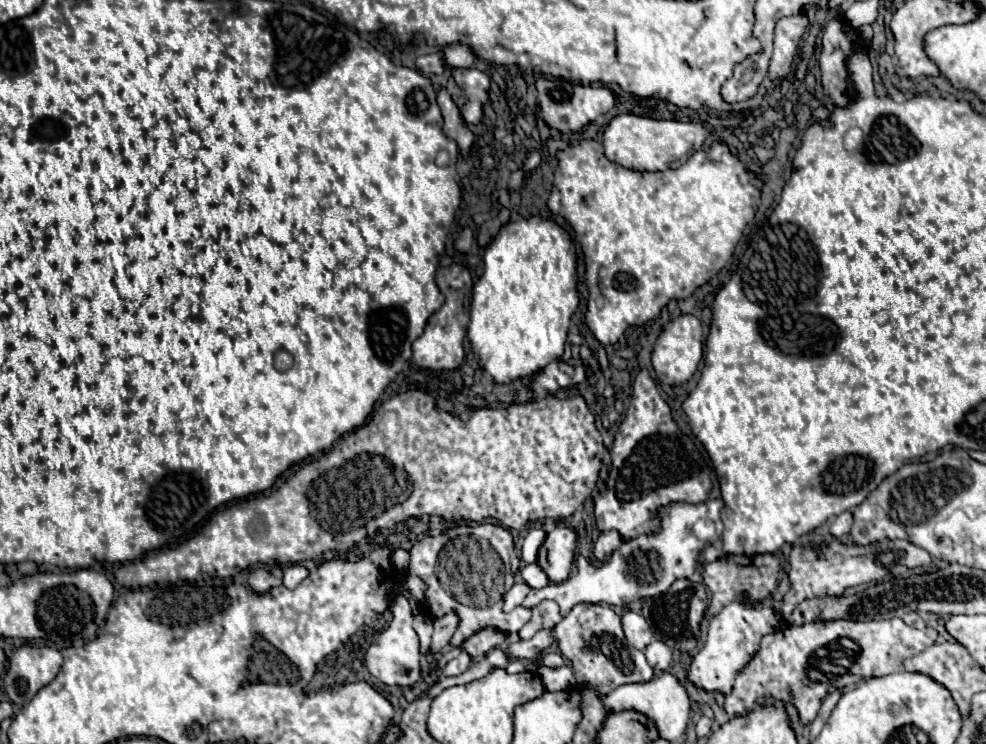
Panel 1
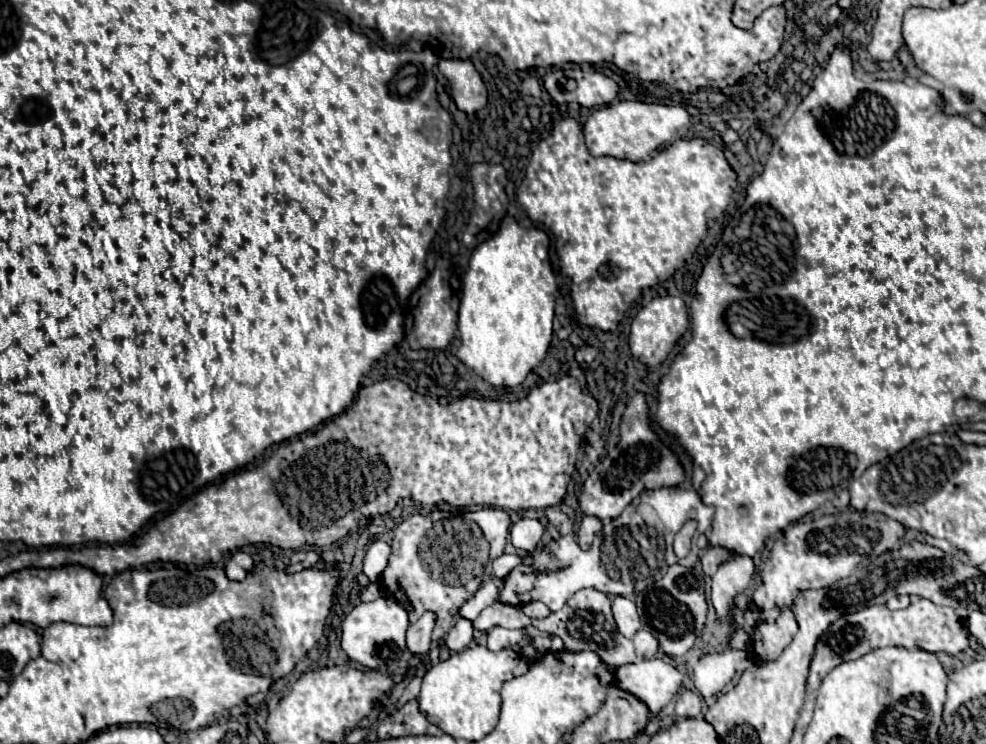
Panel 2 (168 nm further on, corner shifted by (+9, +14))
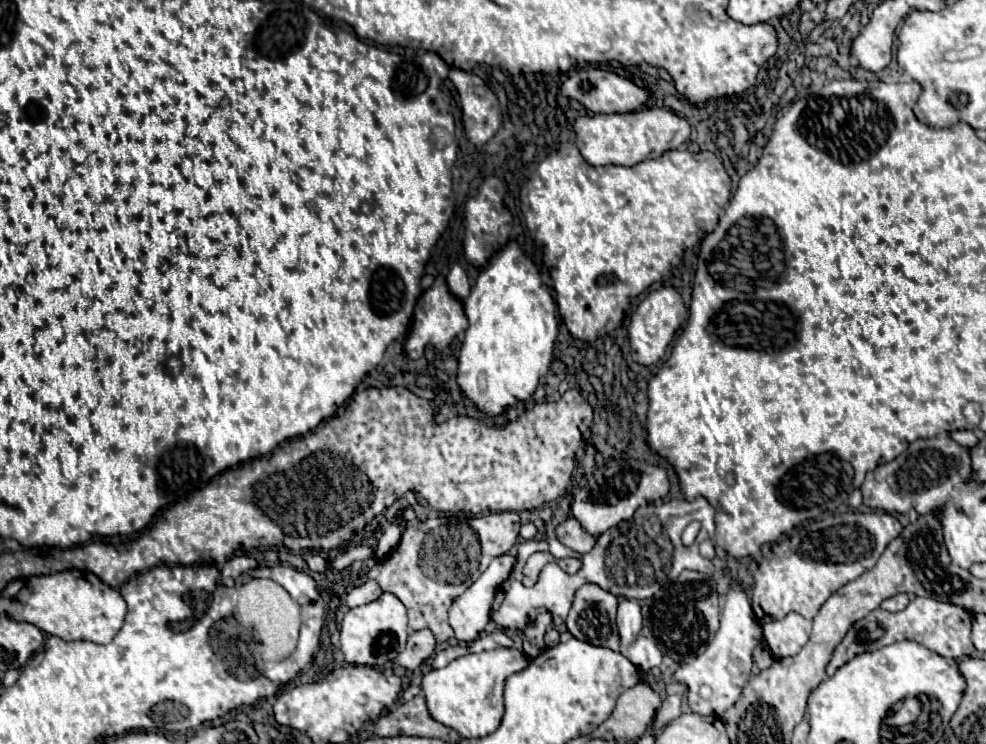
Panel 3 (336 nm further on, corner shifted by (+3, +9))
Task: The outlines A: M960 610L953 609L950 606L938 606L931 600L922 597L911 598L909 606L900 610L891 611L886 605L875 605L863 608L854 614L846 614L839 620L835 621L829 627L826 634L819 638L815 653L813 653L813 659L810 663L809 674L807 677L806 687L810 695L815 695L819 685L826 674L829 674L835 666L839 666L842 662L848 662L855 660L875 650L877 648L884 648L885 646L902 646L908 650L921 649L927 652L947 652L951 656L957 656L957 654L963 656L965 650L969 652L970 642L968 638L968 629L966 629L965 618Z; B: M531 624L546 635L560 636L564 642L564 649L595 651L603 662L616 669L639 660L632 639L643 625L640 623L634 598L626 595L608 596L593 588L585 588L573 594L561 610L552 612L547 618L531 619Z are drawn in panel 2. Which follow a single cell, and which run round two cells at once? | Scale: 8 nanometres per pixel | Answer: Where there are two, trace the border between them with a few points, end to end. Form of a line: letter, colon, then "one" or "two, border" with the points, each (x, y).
A: one
B: two, border (611, 596), (611, 613), (617, 630), (624, 637), (631, 639)

